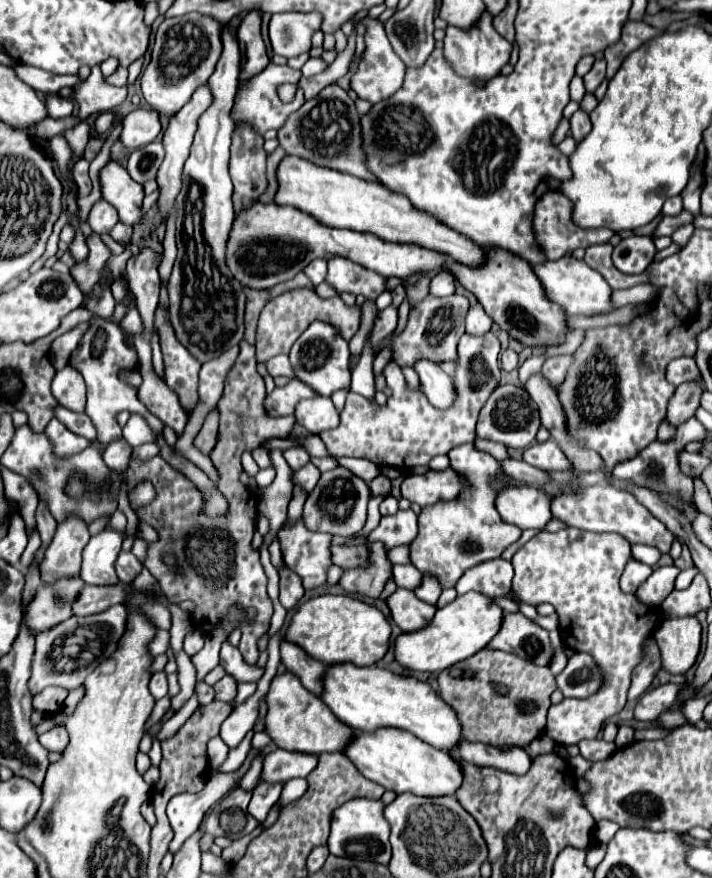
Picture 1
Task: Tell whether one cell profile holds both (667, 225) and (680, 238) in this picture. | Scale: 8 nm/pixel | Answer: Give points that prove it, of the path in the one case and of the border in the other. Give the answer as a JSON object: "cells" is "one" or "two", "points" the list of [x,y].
{"cells":"two","points":[[671,237],[673,235],[673,232],[679,226],[682,226],[683,224],[693,223]]}

